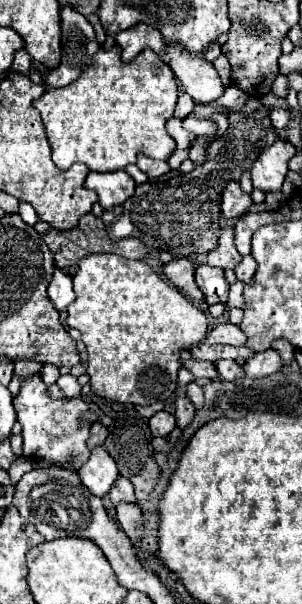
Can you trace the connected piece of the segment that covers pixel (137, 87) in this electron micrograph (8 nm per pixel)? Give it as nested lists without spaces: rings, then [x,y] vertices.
[[[114,46],[110,50],[100,50],[88,70],[84,74],[64,86],[64,88],[48,88],[38,100],[34,100],[34,108],[42,116],[42,124],[48,134],[48,142],[52,148],[52,160],[60,170],[68,170],[74,162],[86,164],[94,172],[114,172],[122,170],[128,164],[136,164],[136,156],[142,152],[156,160],[168,160],[176,148],[176,142],[168,136],[164,124],[174,114],[174,106],[178,100],[178,86],[172,76],[172,70],[160,56],[152,50],[140,52],[132,62],[120,60],[120,48]]]

